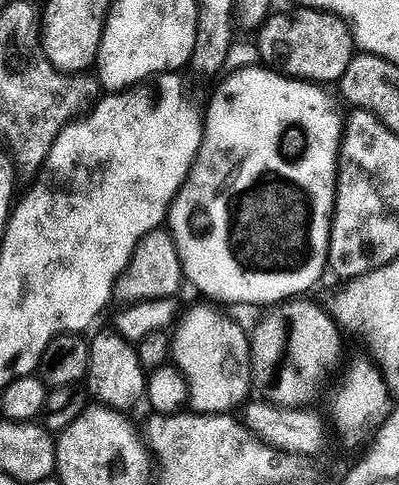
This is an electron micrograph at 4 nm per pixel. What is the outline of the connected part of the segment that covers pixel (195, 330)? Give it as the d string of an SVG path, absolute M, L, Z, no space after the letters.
M193 306L182 318L180 315L171 334L171 358L187 380L189 406L196 413L228 414L236 411L236 406L244 407L250 397L249 390L253 386L253 369L249 366L251 338L235 319L209 306Z

